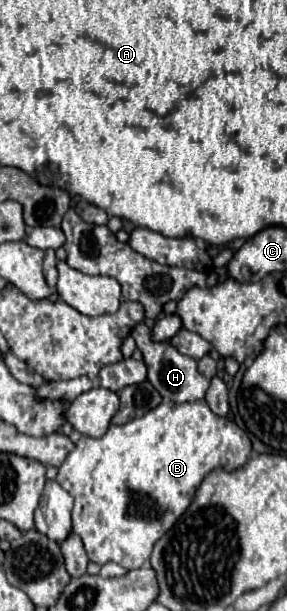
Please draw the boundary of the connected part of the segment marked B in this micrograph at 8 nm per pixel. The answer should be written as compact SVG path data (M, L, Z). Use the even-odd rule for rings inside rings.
M204 400L186 404L162 402L142 418L134 418L122 426L112 424L102 438L82 434L76 440L76 448L58 468L56 482L74 498L72 530L82 538L88 560L98 566L116 562L128 570L142 568L150 558L154 542L162 538L190 506L202 478L216 468L228 468L228 472L238 470L248 460L250 446L246 432L232 420L216 416Z

